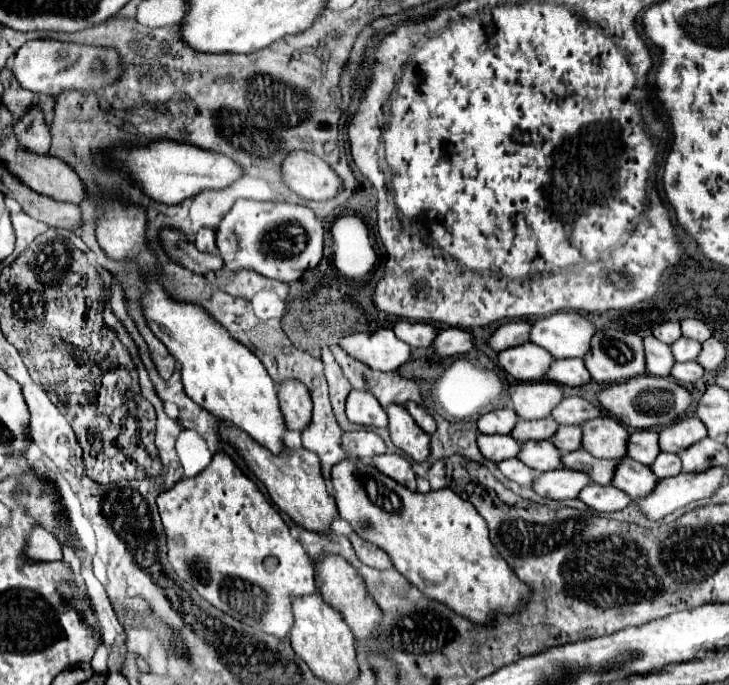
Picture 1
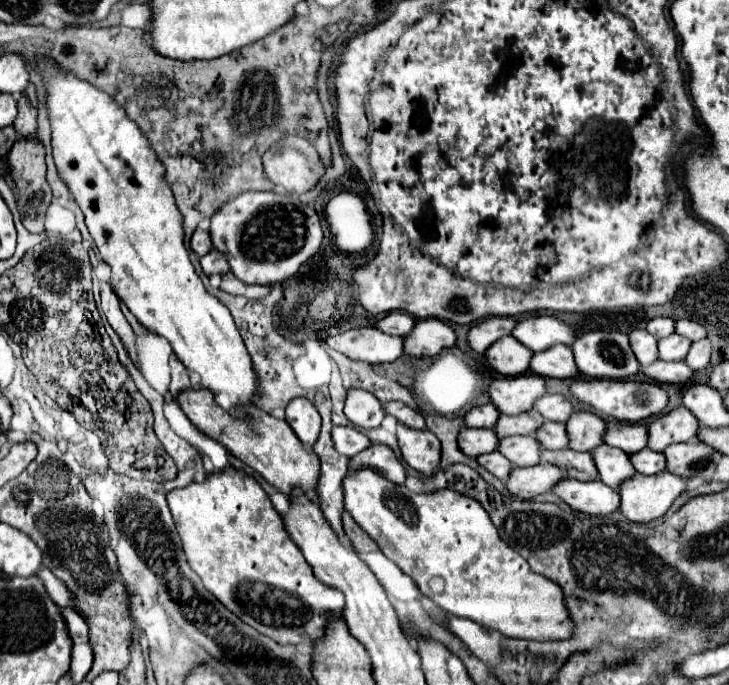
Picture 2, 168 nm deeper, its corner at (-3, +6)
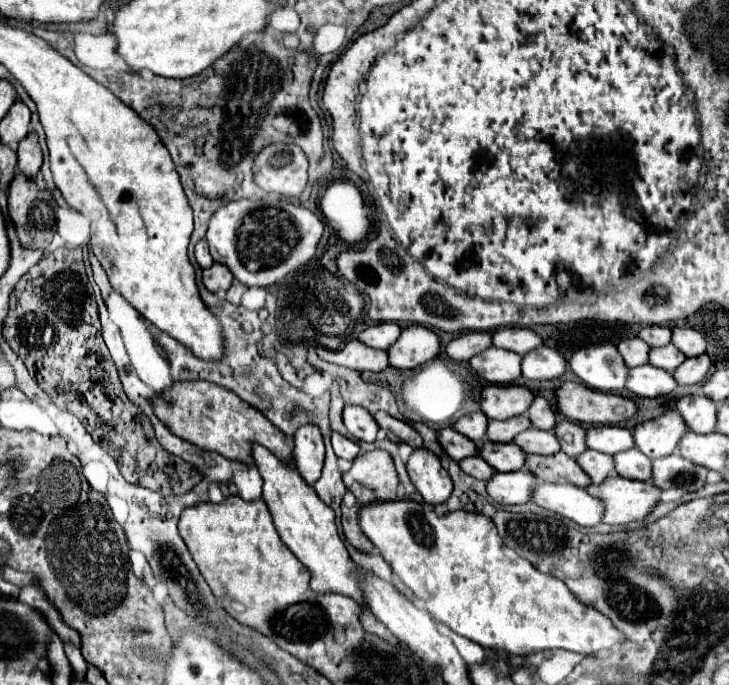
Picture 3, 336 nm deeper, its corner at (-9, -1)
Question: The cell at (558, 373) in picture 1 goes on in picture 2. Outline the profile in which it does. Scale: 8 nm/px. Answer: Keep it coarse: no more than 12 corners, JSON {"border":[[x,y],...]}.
{"border":[[565,344],[535,352],[529,370],[543,378],[573,378]]}

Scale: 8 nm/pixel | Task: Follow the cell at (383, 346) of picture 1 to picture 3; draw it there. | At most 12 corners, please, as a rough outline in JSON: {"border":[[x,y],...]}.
{"border":[[359,339],[341,351],[317,349],[317,355],[355,371],[383,371],[389,353],[365,347]]}

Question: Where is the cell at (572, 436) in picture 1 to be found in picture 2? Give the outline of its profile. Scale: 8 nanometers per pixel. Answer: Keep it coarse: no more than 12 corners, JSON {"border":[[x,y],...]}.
{"border":[[543,422],[535,440],[545,450],[567,448],[559,422]]}

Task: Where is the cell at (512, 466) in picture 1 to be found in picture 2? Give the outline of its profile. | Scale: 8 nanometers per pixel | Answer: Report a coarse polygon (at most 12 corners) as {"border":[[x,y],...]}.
{"border":[[499,452],[481,454],[479,464],[499,480],[511,472],[505,456]]}

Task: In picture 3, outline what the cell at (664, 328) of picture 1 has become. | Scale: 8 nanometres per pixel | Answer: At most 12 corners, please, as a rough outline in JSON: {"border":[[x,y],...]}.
{"border":[[649,325],[639,337],[651,347],[671,343],[671,329],[665,325]]}

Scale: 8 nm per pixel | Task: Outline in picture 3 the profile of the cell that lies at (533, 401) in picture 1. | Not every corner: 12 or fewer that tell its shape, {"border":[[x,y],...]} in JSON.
{"border":[[485,385],[481,411],[511,419],[529,411],[535,393],[525,385]]}

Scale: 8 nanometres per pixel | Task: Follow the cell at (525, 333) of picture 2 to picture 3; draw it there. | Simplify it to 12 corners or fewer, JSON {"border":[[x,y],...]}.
{"border":[[527,327],[493,333],[493,345],[527,355],[543,339]]}

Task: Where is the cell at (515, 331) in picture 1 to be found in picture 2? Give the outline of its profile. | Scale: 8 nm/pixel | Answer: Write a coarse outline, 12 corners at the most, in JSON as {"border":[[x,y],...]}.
{"border":[[487,318],[469,330],[467,344],[483,354],[511,334],[513,318]]}

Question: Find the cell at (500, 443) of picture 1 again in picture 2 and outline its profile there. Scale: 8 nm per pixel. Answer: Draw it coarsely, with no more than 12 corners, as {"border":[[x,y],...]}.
{"border":[[489,428],[459,430],[459,450],[469,458],[495,450]]}

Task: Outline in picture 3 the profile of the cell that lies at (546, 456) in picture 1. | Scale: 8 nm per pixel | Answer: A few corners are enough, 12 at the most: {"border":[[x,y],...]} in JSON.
{"border":[[485,441],[479,455],[499,473],[525,467],[515,443]]}

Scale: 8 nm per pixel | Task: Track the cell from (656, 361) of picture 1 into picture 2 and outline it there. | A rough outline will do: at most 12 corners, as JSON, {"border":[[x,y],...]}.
{"border":[[649,332],[629,334],[631,350],[641,366],[657,360],[657,340]]}

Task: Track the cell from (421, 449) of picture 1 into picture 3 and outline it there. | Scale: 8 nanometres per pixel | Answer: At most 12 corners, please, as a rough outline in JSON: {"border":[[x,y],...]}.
{"border":[[413,449],[407,473],[425,503],[449,499],[453,483],[433,451]]}

